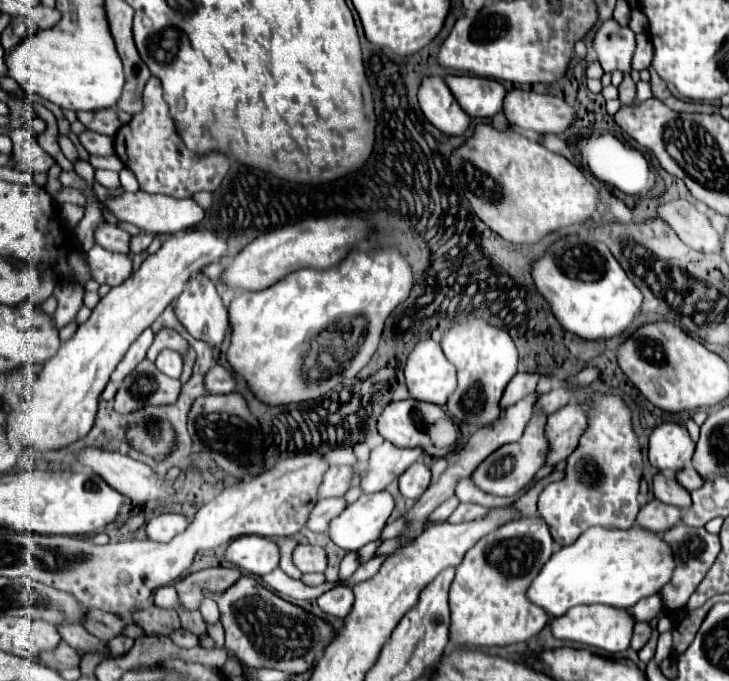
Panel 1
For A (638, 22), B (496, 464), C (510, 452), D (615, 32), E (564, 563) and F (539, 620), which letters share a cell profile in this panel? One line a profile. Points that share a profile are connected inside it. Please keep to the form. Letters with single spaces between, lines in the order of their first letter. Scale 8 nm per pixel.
A
B C
D
E
F

